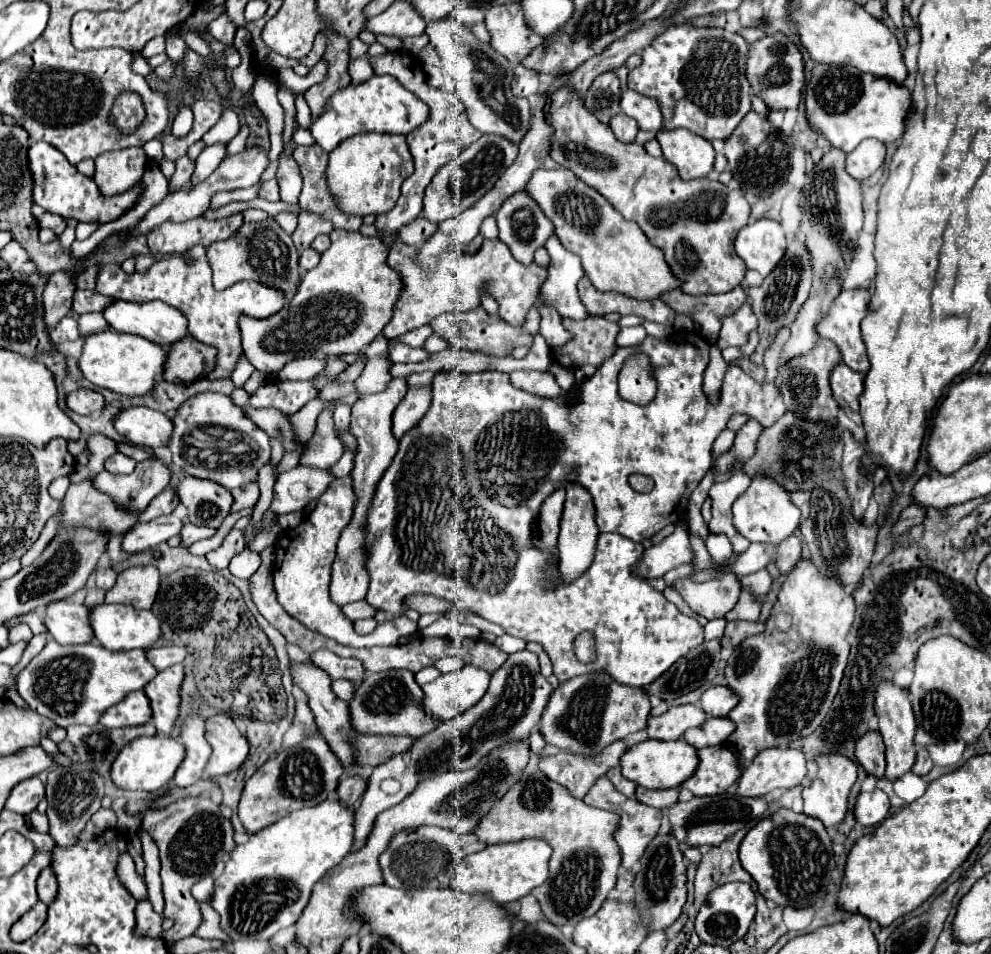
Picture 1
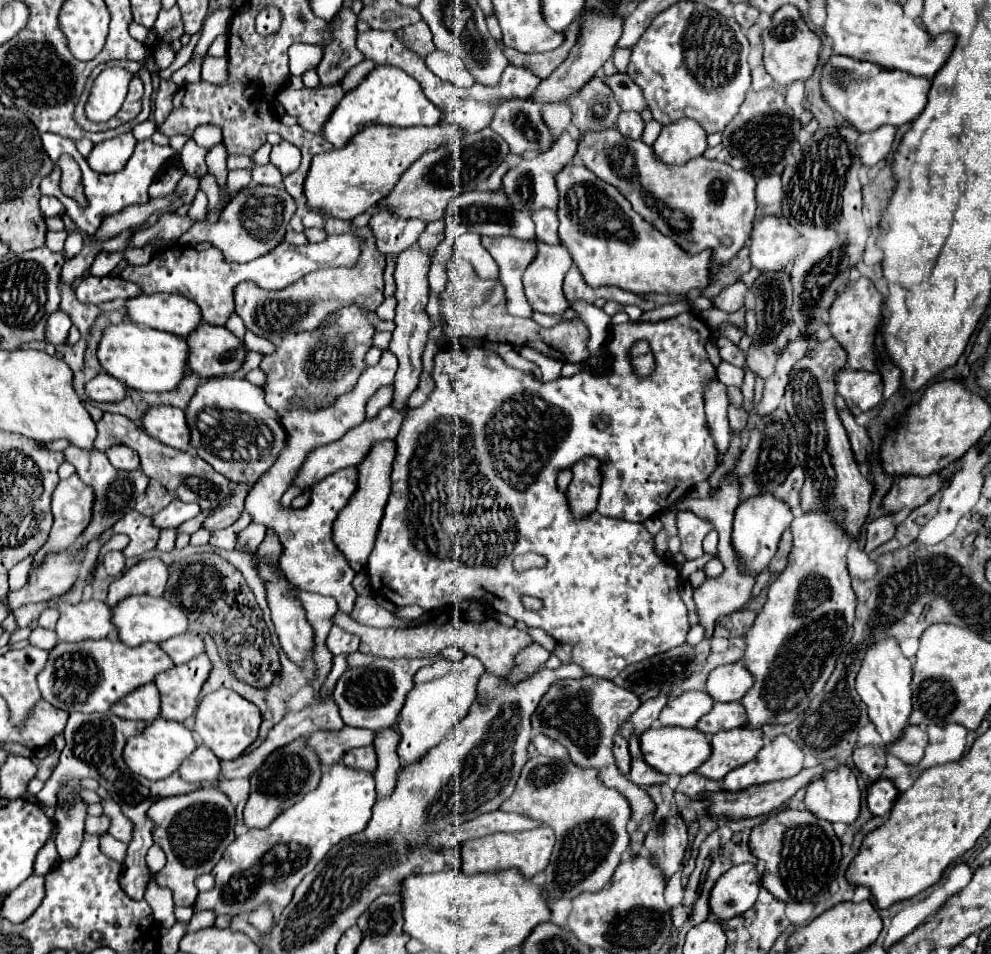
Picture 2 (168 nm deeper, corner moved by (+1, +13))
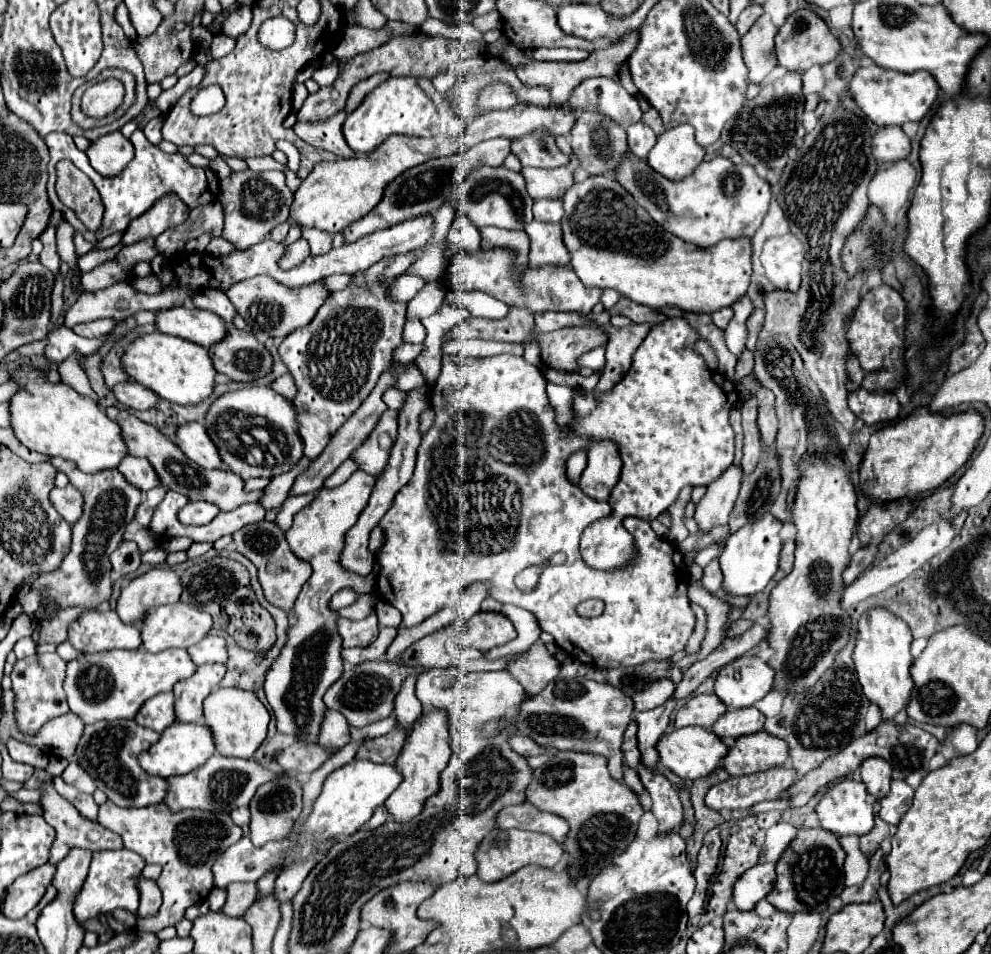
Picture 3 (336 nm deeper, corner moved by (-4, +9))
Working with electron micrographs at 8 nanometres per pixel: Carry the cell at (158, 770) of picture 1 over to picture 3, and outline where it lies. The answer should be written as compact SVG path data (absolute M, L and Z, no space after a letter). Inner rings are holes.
M172 723L160 737L160 741L156 745L152 745L148 751L144 751L140 755L140 765L156 777L172 777L172 775L184 775L190 773L194 769L198 769L200 765L204 765L216 751L214 745L214 737L212 731L208 729L208 725L202 723Z

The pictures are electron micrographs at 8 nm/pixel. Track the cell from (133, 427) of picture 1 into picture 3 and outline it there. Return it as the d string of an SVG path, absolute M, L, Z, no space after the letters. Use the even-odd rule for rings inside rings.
M188 423L182 425L176 431L176 445L198 465L204 469L220 469L220 453L216 453L216 447L212 445L212 439L208 437L204 425L200 423Z

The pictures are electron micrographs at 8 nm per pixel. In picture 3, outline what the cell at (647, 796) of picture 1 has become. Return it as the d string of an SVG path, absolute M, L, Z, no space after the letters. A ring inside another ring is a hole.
M670 697L664 705L658 705L656 709L642 711L636 715L638 721L638 747L642 753L642 763L654 769L658 761L658 741L664 735L668 723L670 723L670 713L676 707L676 699Z

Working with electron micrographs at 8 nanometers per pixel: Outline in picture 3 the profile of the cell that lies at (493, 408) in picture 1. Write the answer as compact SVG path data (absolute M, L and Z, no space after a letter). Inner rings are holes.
M682 317L668 319L668 321L660 323L660 325L654 325L650 329L648 337L642 341L642 345L636 349L636 353L632 357L630 371L622 377L622 381L612 391L608 391L608 393L596 393L596 391L578 391L578 393L574 393L574 413L576 413L576 419L574 419L570 435L566 435L554 421L554 409L550 407L548 397L546 397L546 379L544 379L544 375L537 367L526 363L522 357L496 355L496 357L486 357L486 359L472 359L472 357L460 357L460 355L444 355L442 357L442 373L436 379L436 383L432 385L432 389L430 389L430 407L434 409L436 419L434 419L432 429L422 437L422 443L420 443L420 449L418 449L414 477L410 479L408 485L404 485L404 489L400 489L400 493L394 499L394 505L388 509L388 513L380 521L380 527L386 533L386 543L380 549L380 553L376 555L378 563L380 563L380 575L378 575L376 587L380 591L380 597L384 601L392 603L402 613L400 627L420 625L424 619L428 619L436 611L444 609L448 605L448 601L450 601L450 595L460 593L464 587L468 587L470 583L474 583L478 579L488 579L494 585L492 595L500 603L512 603L512 605L518 605L518 607L528 609L530 613L534 613L538 623L540 623L540 629L550 633L554 637L556 645L562 647L568 655L576 657L578 661L582 661L586 665L594 665L598 669L628 667L628 665L640 665L640 663L646 663L646 661L652 661L652 659L662 661L662 659L668 659L670 655L682 651L686 647L690 635L694 633L694 625L696 625L696 617L694 617L694 613L692 613L692 609L688 605L688 597L686 597L688 575L682 577L682 569L674 565L676 549L672 547L672 543L666 541L666 539L660 539L652 531L652 527L646 525L646 521L652 521L662 511L666 511L676 501L676 497L678 497L678 493L680 493L680 489L684 485L696 487L696 485L712 483L716 477L720 477L726 471L728 465L732 465L732 459L734 459L734 431L730 427L728 413L730 413L730 407L736 405L736 387L734 387L732 381L728 381L726 377L720 377L720 373L714 373L714 371L710 371L706 367L704 359L692 349L696 341L698 341L696 331ZM604 437L610 439L610 441L616 441L620 445L623 463L620 481L612 489L612 495L610 495L610 501L608 501L610 505L608 503L598 503L598 501L590 499L588 495L584 495L576 485L572 485L568 481L568 477L564 473L564 463L566 463L570 453L574 453L574 451L578 451L582 447L588 447L590 439L604 439ZM624 527L634 535L634 539L638 543L638 553L640 553L640 557L644 557L644 563L628 565L632 561L632 557L636 555L636 549L632 547L632 537L630 537L630 533ZM532 565L540 565L542 567L540 583L538 583L538 587L534 591L524 593L524 591L520 591L514 585L514 577L522 569L532 567ZM587 599L604 601L606 609L604 609L604 613L600 617L586 619L586 617L580 617L576 613L578 603L582 603L582 601Z

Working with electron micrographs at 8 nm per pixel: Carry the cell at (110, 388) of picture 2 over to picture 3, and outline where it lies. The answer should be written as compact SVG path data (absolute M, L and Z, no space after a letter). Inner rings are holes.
M136 381L120 383L120 385L116 385L112 391L114 391L116 399L118 399L124 407L130 407L130 409L146 411L146 409L156 407L158 401L160 401L160 397L158 397L156 393L152 393L152 389L136 383Z

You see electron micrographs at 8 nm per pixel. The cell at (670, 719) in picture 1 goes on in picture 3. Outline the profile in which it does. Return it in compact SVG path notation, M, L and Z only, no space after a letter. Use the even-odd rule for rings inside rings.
M694 695L676 713L676 727L700 725L710 729L720 715L726 713L726 705L716 695Z

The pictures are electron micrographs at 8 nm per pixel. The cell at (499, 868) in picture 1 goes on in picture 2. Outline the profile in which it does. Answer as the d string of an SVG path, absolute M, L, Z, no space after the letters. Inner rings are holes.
M547 825L539 829L527 829L517 833L493 833L487 837L471 839L461 843L461 859L463 859L463 873L485 873L485 871L503 871L503 869L519 869L519 873L527 879L543 871L549 863L549 855L553 849L555 837Z

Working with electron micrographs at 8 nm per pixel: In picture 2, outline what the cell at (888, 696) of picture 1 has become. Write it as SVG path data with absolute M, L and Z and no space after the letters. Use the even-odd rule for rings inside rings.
M883 639L873 645L859 669L855 689L863 703L869 709L869 719L875 723L879 735L883 737L883 745L891 745L899 741L903 729L907 727L907 719L911 717L911 661L901 653L899 645L891 639Z

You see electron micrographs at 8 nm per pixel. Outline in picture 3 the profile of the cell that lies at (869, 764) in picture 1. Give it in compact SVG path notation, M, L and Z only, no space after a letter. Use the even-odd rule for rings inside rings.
M866 759L860 767L860 773L862 773L862 783L866 785L868 793L874 797L874 799L882 799L888 795L888 789L890 789L890 773L892 773L892 767L888 765L888 761L884 759Z

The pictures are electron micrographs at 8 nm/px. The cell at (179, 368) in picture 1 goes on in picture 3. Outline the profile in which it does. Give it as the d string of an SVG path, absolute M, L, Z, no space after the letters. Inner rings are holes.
M232 327L228 335L210 347L210 357L218 373L228 375L232 381L256 381L272 371L274 357L258 343L254 333Z

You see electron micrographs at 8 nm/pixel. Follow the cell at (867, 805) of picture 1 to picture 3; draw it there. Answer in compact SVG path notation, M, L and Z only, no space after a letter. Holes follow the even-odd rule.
M902 779L892 781L888 797L884 797L880 801L880 805L882 805L880 817L890 825L898 825L902 815L910 809L912 797L914 797L914 789L906 781L902 781Z

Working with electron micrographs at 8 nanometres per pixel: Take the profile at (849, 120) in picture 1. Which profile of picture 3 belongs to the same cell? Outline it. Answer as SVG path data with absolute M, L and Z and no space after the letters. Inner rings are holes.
M878 65L860 67L850 81L850 91L860 105L860 109L876 123L876 125L904 125L908 121L920 123L934 101L938 99L940 87L930 73L892 73L892 69L880 69Z

